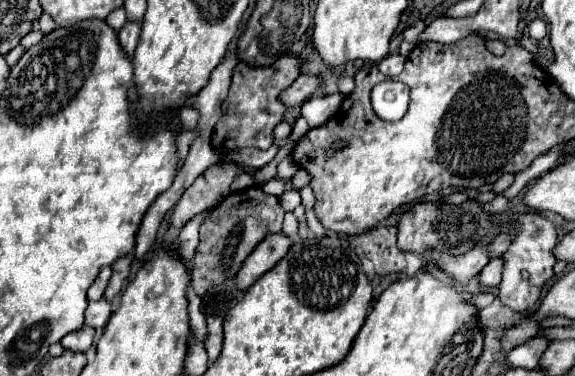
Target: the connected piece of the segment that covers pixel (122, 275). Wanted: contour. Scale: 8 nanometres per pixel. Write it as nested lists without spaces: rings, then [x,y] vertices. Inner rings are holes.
[[[123,256],[123,258],[119,258],[119,260],[113,264],[113,276],[111,276],[109,286],[107,286],[105,294],[103,294],[103,298],[105,298],[107,302],[111,302],[111,300],[121,292],[121,288],[123,288],[123,284],[127,282],[129,274],[131,274],[131,258],[129,258],[129,256]]]

